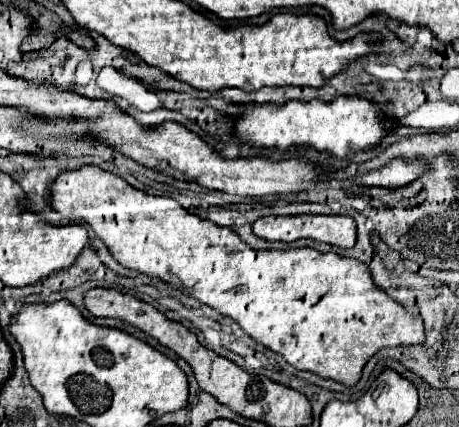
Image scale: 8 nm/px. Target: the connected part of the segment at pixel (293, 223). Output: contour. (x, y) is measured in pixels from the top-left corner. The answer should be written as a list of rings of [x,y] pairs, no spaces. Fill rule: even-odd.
[[[270,215],[260,217],[252,229],[256,237],[266,241],[296,241],[306,237],[338,247],[354,247],[356,243],[356,223],[344,215]]]

